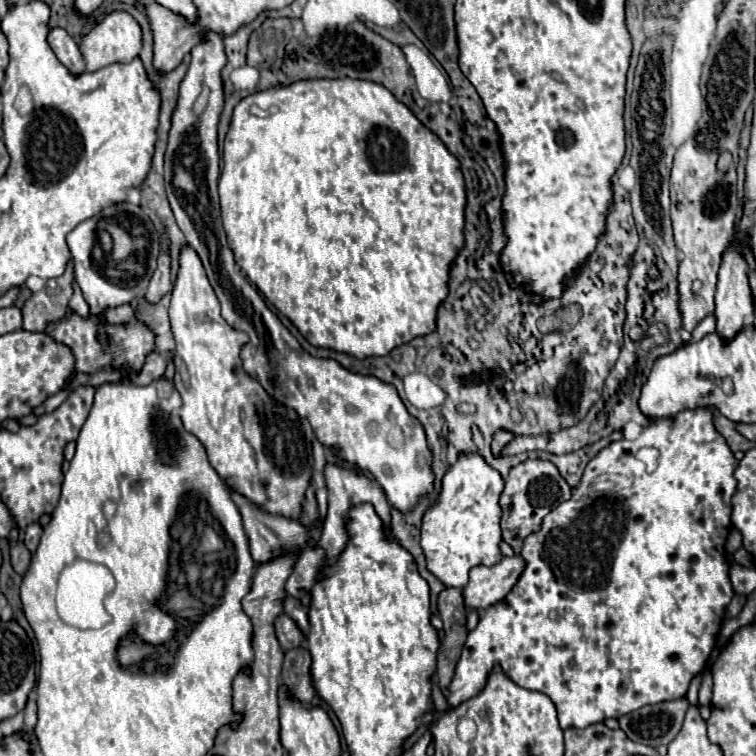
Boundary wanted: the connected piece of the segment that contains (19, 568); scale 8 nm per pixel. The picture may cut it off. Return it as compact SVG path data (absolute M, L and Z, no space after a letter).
M11 542L11 566L15 572L23 574L27 568L29 568L29 562L31 562L31 556L29 556L29 550L25 548L23 542Z

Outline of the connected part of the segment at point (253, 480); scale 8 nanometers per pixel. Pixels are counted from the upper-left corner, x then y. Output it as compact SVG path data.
M185 248L179 256L179 274L171 296L171 328L177 342L175 354L175 388L183 398L181 420L207 448L209 462L225 480L231 492L245 496L261 512L279 514L285 518L299 518L303 512L305 492L313 478L313 438L315 432L307 418L299 418L293 408L279 406L271 400L261 382L251 376L241 362L241 348L247 342L243 332L233 330L221 316L221 304L207 280L205 268L193 248Z

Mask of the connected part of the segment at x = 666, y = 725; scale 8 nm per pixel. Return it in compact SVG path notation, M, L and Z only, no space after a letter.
M685 698L643 706L619 718L619 728L639 744L661 746L669 744L681 730L689 704Z

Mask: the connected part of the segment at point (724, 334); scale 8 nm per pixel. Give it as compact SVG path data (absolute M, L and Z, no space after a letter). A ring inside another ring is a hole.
M733 246L723 256L715 306L717 334L723 340L733 340L743 328L743 316L755 312L747 280L747 262L735 252Z

